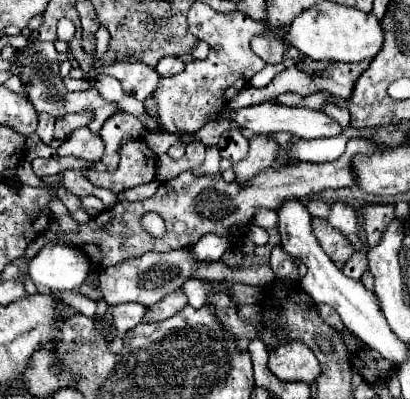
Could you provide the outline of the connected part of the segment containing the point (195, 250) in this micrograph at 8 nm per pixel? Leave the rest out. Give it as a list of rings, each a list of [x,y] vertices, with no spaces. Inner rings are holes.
[[[203,236],[193,248],[191,248],[191,254],[197,262],[217,262],[221,260],[223,252],[229,248],[229,242],[225,238],[219,238],[219,236]]]

